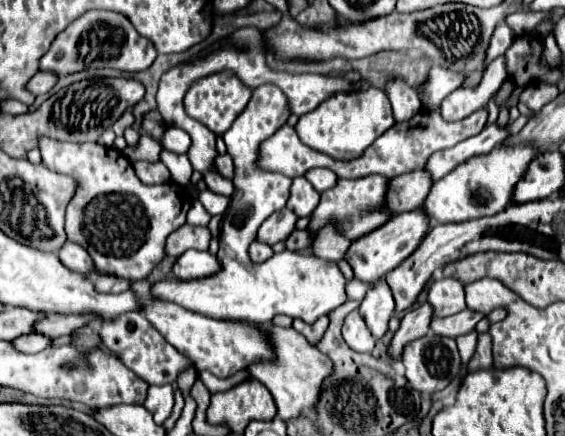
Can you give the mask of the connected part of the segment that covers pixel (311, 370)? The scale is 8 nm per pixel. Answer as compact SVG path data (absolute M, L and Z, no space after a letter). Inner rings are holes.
M269 327L269 337L273 343L273 349L277 353L277 361L261 361L251 365L247 371L261 381L273 395L277 405L277 415L281 419L295 419L303 415L305 409L313 409L317 405L317 395L321 395L321 383L329 371L333 371L333 363L329 363L329 357L317 347L313 347L301 333L297 333L293 327Z

